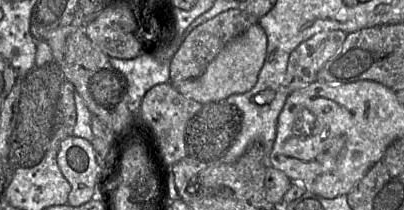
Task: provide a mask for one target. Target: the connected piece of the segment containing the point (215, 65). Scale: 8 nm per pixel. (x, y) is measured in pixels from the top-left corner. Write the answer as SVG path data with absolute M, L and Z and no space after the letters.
M259 23L229 41L209 63L205 72L194 79L171 82L183 96L201 104L225 100L232 94L242 94L251 90L264 64L267 50L267 35Z

